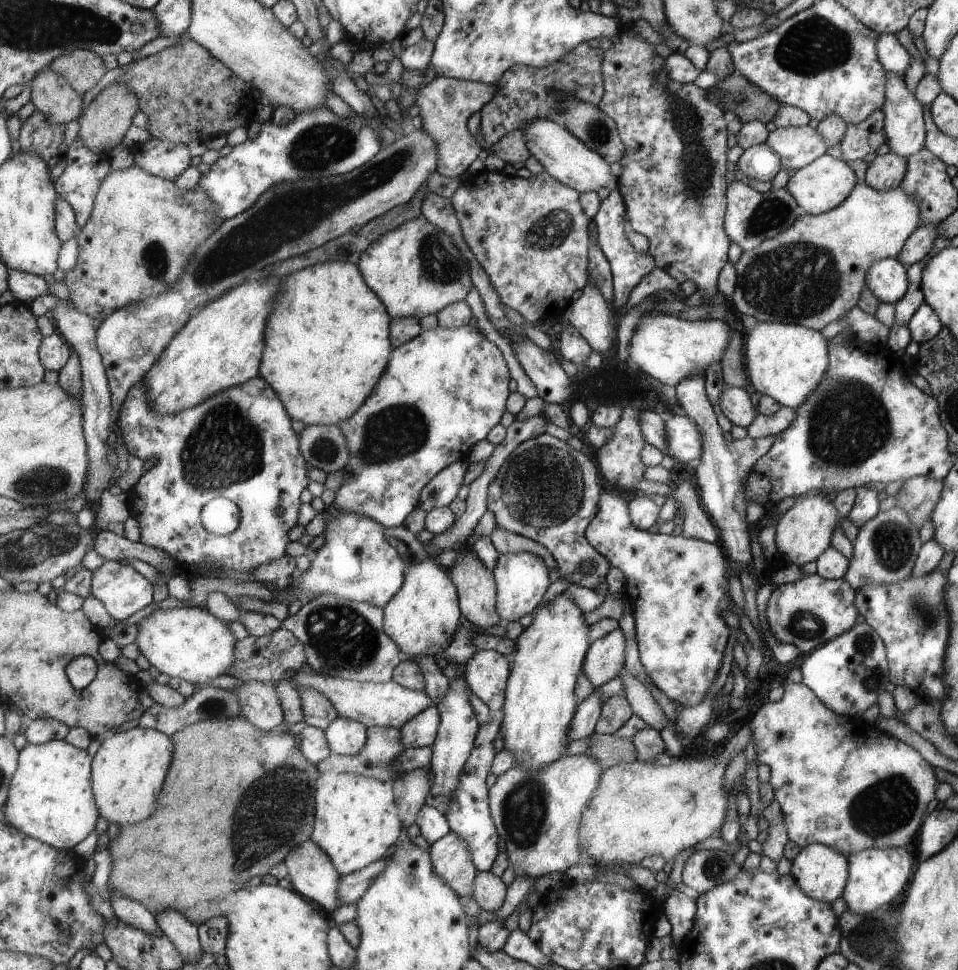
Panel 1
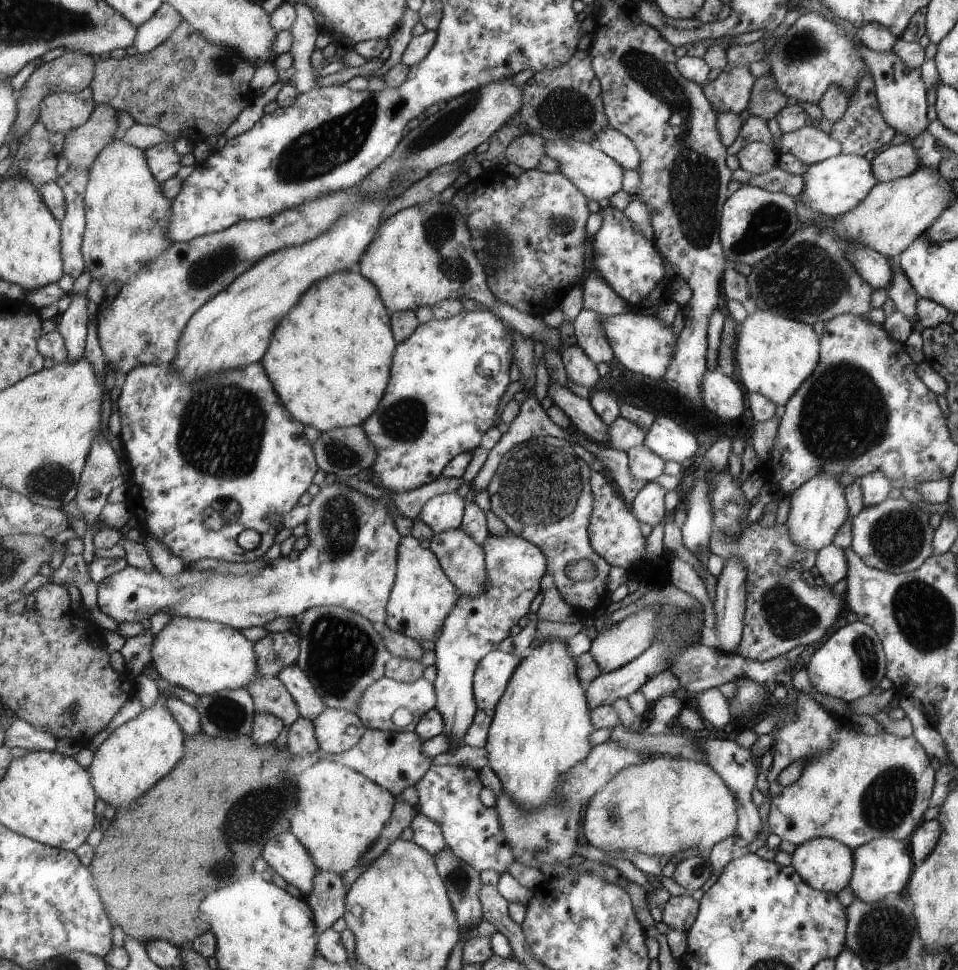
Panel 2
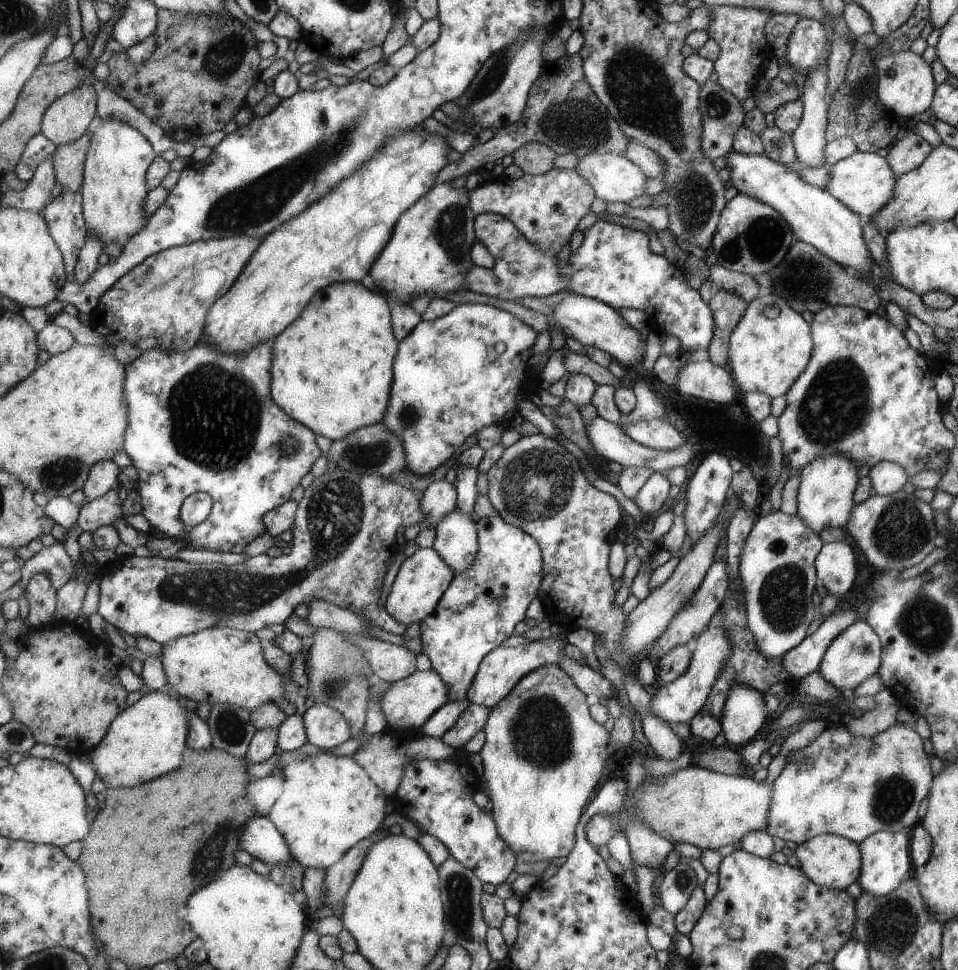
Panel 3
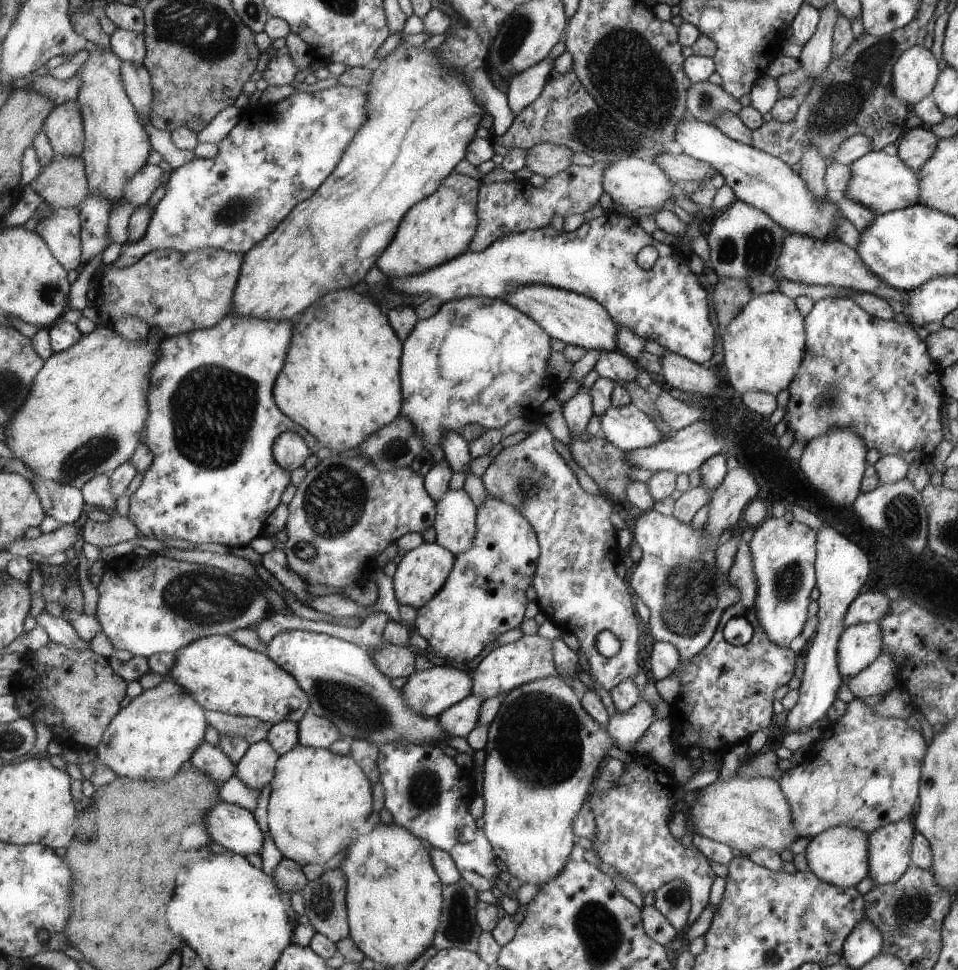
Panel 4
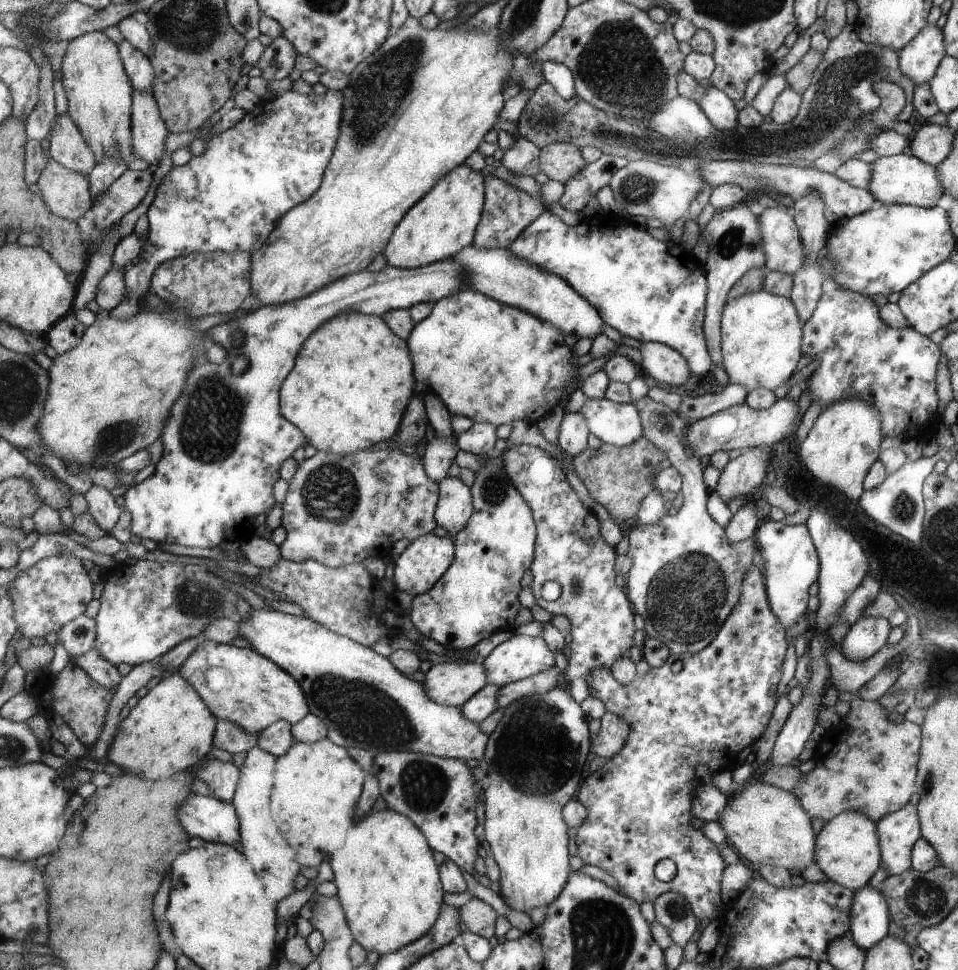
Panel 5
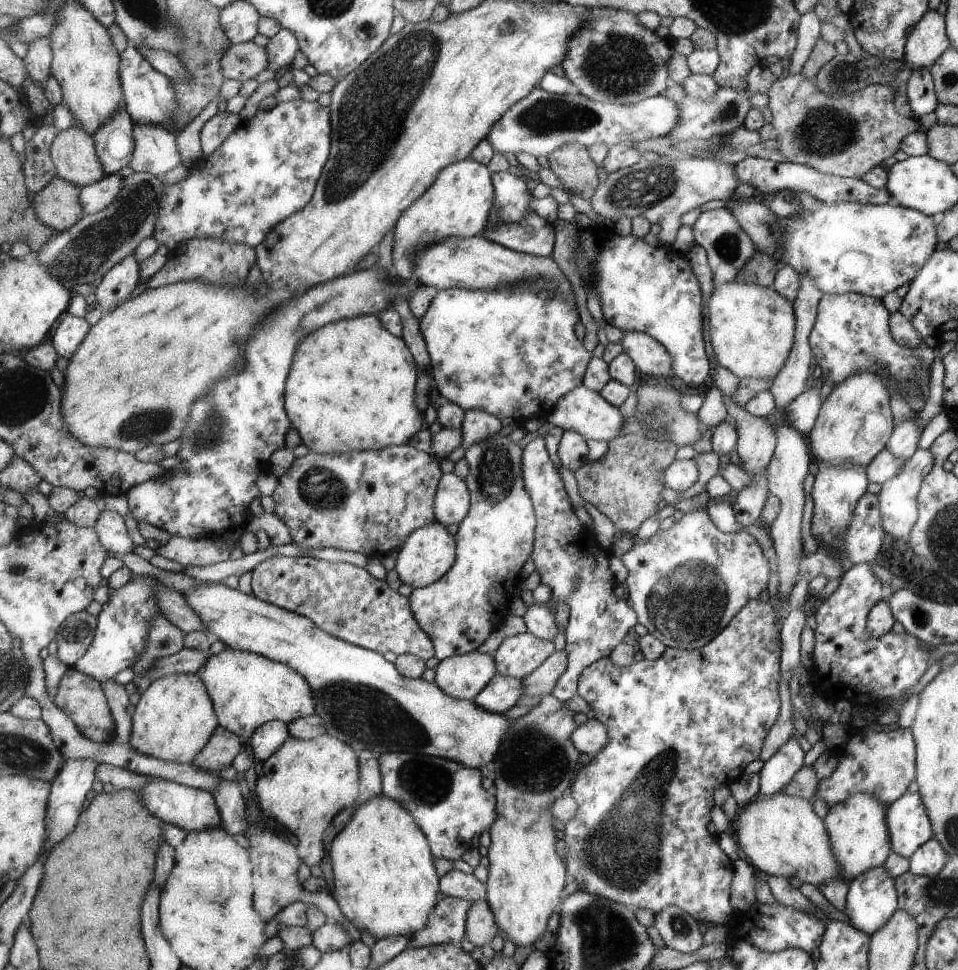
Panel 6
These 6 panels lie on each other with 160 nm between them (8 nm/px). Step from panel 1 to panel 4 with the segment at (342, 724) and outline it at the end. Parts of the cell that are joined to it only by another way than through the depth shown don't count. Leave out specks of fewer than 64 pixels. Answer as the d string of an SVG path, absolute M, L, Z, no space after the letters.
M311 709L299 726L300 744L306 747L329 749L334 742L343 739L340 728L330 718L319 716Z

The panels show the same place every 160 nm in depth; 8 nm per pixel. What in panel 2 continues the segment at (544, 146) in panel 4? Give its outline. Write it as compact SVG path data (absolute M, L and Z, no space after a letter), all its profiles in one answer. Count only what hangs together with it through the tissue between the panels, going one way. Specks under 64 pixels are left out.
M539 133L521 135L509 144L504 156L509 162L520 166L525 171L536 169L541 158L546 155L546 144L546 138Z

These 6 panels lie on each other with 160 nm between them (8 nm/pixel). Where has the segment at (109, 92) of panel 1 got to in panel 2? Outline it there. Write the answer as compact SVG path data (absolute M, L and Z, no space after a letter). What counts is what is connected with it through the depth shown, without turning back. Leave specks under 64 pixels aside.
M101 103L85 124L67 133L63 156L69 162L69 167L89 170L102 150L119 135L121 128L118 109Z

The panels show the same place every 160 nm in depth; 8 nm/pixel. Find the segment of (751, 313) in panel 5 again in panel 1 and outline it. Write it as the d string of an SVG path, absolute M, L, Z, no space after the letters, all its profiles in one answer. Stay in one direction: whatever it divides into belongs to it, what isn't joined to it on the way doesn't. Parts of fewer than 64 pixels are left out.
M757 321L755 327L744 336L744 369L748 378L748 386L751 390L767 395L778 402L780 406L796 409L804 402L804 398L810 392L816 390L816 386L824 379L828 368L828 339L819 331L794 325L791 323L766 323Z

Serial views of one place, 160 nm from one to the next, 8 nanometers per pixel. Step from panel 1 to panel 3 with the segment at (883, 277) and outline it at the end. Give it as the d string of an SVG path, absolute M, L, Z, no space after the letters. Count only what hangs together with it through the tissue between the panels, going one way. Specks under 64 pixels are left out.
M732 148L725 154L732 186L774 208L792 228L799 241L813 245L821 254L845 269L869 273L872 256L863 237L861 216L845 208L833 195L801 180L795 166L778 163L764 155L746 155Z

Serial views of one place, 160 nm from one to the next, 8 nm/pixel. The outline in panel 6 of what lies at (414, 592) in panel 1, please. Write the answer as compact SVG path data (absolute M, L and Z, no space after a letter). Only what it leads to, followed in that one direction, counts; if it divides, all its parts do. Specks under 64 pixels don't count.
M437 520L409 535L400 550L396 569L404 584L411 586L413 590L420 589L443 578L453 568L457 555L458 544L455 535L447 530L447 525Z

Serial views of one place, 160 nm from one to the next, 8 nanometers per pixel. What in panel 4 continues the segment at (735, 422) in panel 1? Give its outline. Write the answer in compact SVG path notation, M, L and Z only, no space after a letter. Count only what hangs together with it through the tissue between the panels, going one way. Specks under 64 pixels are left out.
M664 350L660 358L660 378L663 382L685 392L699 392L703 396L717 394L717 376L709 366L700 365L685 357Z

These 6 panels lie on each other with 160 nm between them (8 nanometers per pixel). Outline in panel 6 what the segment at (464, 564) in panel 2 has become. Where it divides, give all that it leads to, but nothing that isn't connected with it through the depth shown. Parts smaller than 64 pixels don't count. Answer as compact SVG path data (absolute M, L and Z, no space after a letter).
M457 473L443 474L436 492L436 517L444 525L460 524L465 520L472 507L472 492L468 487L466 479L461 478Z

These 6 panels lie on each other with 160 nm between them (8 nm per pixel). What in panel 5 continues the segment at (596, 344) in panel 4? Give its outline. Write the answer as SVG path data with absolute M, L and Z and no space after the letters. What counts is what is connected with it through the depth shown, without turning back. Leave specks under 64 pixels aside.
M473 244L458 252L453 260L457 261L466 272L469 288L493 297L503 304L525 309L541 320L557 327L562 333L572 334L577 339L587 337L593 340L597 334L601 334L601 326L604 324L603 318L597 309L593 308L593 305L584 296L581 296L581 293L578 293L563 277L558 277L547 269L543 272L539 265L532 265L530 261L517 256L511 249L484 249Z

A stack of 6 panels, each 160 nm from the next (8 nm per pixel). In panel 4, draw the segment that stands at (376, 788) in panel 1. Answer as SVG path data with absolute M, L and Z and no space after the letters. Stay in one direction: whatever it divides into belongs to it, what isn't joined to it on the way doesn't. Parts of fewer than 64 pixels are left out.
M299 744L277 761L271 787L267 806L270 836L283 856L304 866L314 864L327 867L333 856L349 847L374 821L374 784L351 755L338 755L331 749Z

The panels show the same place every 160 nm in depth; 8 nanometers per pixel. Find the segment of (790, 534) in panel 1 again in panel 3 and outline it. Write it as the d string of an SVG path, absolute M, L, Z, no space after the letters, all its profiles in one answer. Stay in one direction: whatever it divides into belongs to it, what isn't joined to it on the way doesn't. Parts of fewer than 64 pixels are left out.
M821 455L800 470L796 494L796 514L818 535L825 527L841 529L848 522L855 506L853 495L858 484L857 466L841 455Z

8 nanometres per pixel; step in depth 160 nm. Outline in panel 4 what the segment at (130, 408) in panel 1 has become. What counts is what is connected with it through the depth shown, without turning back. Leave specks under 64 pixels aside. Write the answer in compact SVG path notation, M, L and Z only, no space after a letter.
M227 315L219 324L208 329L199 329L195 332L187 332L176 337L163 338L158 340L161 356L156 362L153 370L153 392L149 392L149 416L144 426L144 434L140 436L140 443L145 444L153 454L150 467L143 475L140 487L130 496L128 517L138 526L148 538L155 538L161 542L165 538L178 538L179 540L189 540L194 544L223 544L230 550L244 553L249 548L251 540L264 536L264 528L267 519L281 504L281 496L291 484L290 470L285 470L275 460L273 445L280 434L285 431L298 432L310 446L311 452L317 452L321 447L316 436L311 436L306 428L287 416L277 404L274 388L276 387L277 377L285 366L285 358L291 346L293 338L293 322L289 320L259 320L253 317L234 317Z

